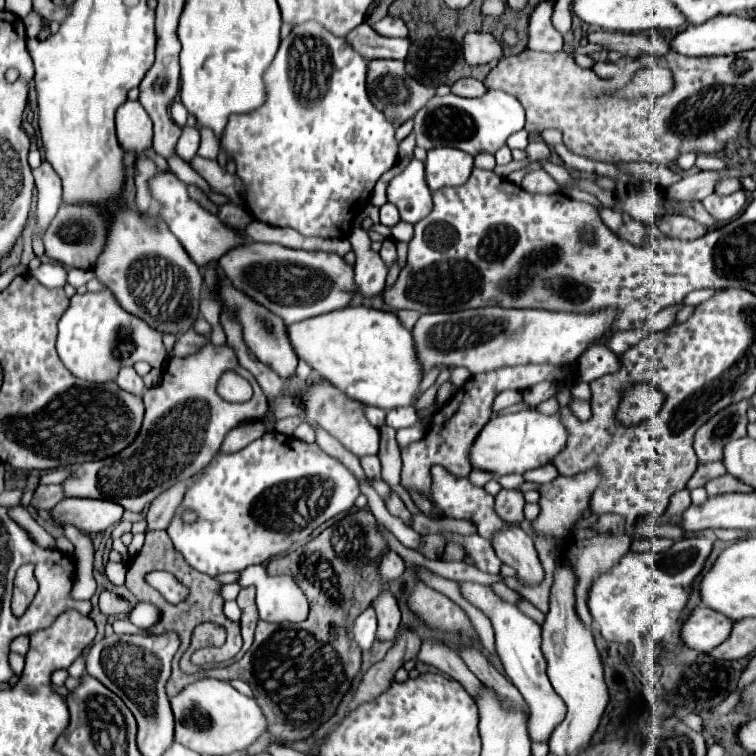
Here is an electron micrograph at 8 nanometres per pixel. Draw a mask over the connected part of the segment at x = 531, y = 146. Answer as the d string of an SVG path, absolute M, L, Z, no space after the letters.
M540 139L530 141L525 152L530 161L547 160L551 155L550 148Z

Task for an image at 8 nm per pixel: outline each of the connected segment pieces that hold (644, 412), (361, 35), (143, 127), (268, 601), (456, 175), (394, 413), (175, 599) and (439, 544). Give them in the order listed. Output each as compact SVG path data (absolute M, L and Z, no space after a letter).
M637 384L627 392L617 412L621 424L635 426L643 420L649 420L663 404L663 394L651 384Z
M367 22L363 24L353 28L347 34L349 44L357 52L361 52L361 56L365 56L367 60L373 60L373 58L405 60L409 52L409 44L411 44L409 38L385 38L385 36L379 36L371 26L367 26Z
M127 100L117 108L117 138L121 148L125 150L135 150L143 152L145 148L151 146L153 138L153 124L149 120L149 114L139 102Z
M249 566L241 572L241 586L257 588L259 618L265 622L301 622L309 606L305 594L291 576L271 576L265 566Z
M433 148L427 152L425 160L425 180L435 192L441 188L463 186L473 170L473 156L457 148Z
M395 408L391 412L387 412L387 426L399 430L399 428L407 428L413 426L415 422L419 422L419 416L415 412L415 408Z
M151 572L145 576L145 580L153 588L157 588L163 594L163 598L171 604L179 604L189 594L187 588L183 584L179 584L177 578L171 576L169 572Z
M437 534L423 536L423 552L427 554L429 560L439 560L443 554L443 548L445 548L445 540L441 536Z

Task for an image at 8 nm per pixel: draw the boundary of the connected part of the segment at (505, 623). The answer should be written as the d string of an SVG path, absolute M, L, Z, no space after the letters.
M459 582L459 590L467 602L477 606L491 620L495 630L497 654L501 658L505 674L529 704L529 724L527 724L529 736L533 740L547 742L553 728L565 718L565 704L555 694L547 678L547 662L541 652L541 626L535 620L531 620L527 614L523 614L515 604L505 602L499 594L495 594L491 586L481 586L475 582Z

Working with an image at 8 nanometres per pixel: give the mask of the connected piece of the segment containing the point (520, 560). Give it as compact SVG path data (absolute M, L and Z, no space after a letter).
M505 524L501 530L497 530L491 538L493 550L497 556L513 566L521 578L527 580L529 586L543 580L543 568L539 564L537 550L533 546L533 538L525 534L519 526Z

